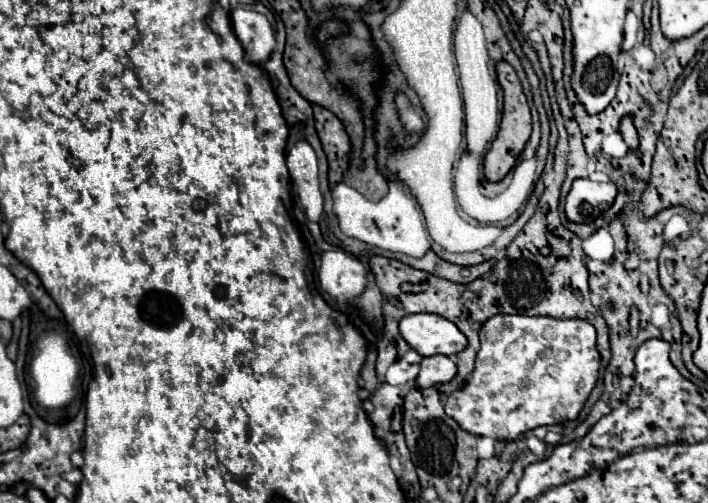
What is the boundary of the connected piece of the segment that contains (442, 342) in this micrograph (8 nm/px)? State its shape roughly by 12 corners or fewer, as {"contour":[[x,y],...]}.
{"contour":[[435,313],[405,315],[401,337],[423,357],[457,355],[467,337]]}

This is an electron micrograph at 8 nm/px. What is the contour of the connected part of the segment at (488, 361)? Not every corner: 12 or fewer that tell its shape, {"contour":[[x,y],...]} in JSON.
{"contour":[[493,315],[445,403],[513,441],[577,419],[601,355],[585,319]]}

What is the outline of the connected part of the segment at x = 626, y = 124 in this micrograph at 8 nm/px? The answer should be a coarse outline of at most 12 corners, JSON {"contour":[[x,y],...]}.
{"contour":[[625,115],[621,119],[621,131],[629,149],[639,147],[639,135],[633,125],[633,117]]}

